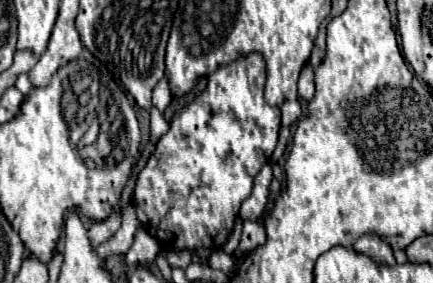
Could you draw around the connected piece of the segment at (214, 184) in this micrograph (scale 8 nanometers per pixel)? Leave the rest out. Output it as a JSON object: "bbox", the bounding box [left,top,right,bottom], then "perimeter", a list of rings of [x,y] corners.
{"bbox":[134,53,280,249],"perimeter":[[[250,53],[246,57],[240,57],[240,59],[232,61],[230,65],[224,65],[218,71],[214,71],[208,77],[208,87],[192,103],[188,103],[180,113],[174,115],[174,119],[170,123],[170,131],[164,137],[160,137],[160,141],[156,143],[156,149],[150,155],[146,167],[138,173],[138,181],[136,181],[136,189],[134,189],[134,209],[136,209],[136,215],[138,215],[140,223],[146,225],[152,235],[156,235],[156,239],[160,239],[162,243],[168,243],[172,249],[196,249],[196,247],[220,249],[224,245],[224,241],[228,239],[228,235],[230,235],[230,231],[234,227],[234,221],[238,217],[242,201],[250,197],[254,177],[258,175],[260,167],[270,159],[270,155],[272,155],[272,151],[276,147],[276,141],[278,141],[280,109],[278,107],[270,107],[264,101],[264,83],[266,83],[266,65],[264,65],[264,59],[262,59],[260,53]]]}

